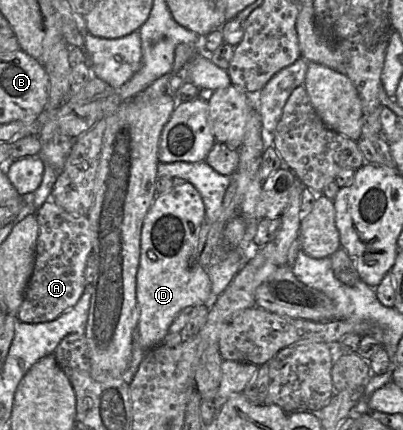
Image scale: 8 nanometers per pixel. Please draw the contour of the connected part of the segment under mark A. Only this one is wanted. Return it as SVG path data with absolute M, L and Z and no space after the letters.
M52 199L35 212L39 234L33 273L24 293L17 317L24 323L44 323L72 308L86 289L85 267L92 251L92 231L87 216L73 215Z

